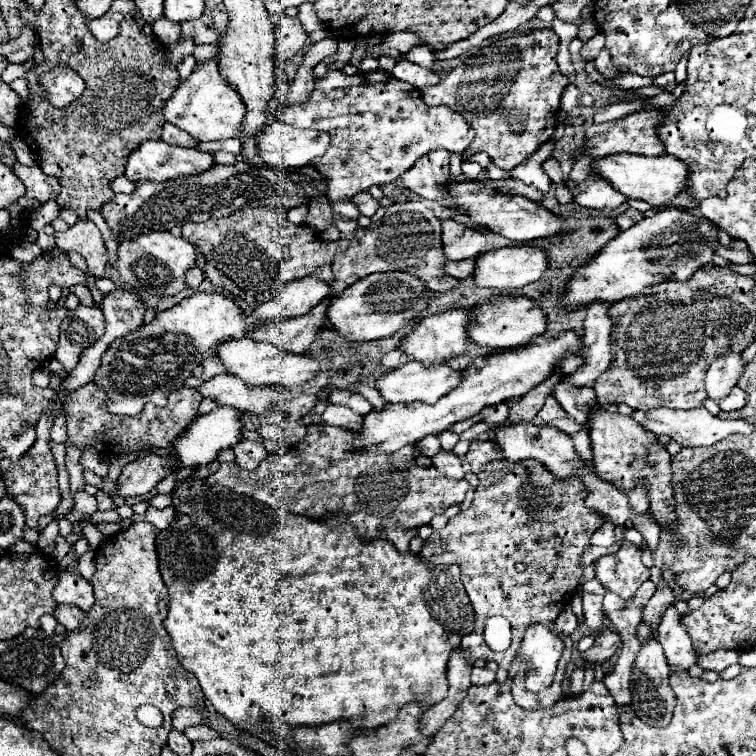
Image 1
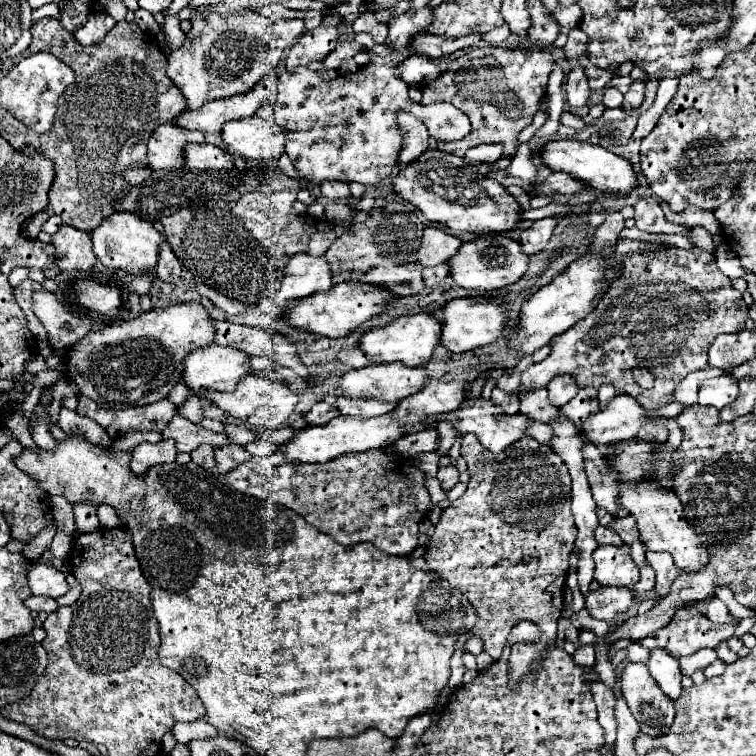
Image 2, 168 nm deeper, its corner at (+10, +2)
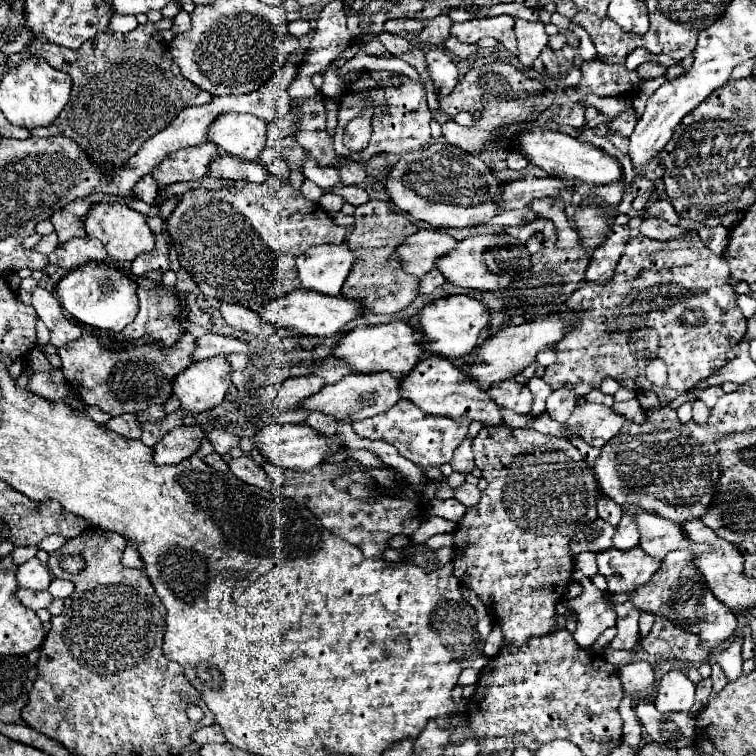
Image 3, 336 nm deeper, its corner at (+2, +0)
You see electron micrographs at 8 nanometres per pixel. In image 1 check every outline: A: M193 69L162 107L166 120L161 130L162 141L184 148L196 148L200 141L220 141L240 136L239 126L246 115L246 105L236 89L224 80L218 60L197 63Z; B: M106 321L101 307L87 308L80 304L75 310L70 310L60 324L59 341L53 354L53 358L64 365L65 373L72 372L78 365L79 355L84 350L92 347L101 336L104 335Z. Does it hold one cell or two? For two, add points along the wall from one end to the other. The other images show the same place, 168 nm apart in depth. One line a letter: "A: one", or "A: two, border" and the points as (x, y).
A: two, border (166, 122), (184, 129), (199, 141)
B: one

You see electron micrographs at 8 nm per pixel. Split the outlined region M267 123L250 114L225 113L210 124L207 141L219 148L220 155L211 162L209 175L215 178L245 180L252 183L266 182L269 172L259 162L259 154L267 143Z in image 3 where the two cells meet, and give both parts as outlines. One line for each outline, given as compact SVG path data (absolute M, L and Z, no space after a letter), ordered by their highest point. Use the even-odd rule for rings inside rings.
M225 113L217 116L213 124L210 124L207 133L207 141L219 148L220 154L226 153L239 160L259 161L259 154L267 143L267 123L250 114Z
M223 153L211 162L209 175L234 181L261 183L266 182L269 172L259 161L239 160L239 158Z

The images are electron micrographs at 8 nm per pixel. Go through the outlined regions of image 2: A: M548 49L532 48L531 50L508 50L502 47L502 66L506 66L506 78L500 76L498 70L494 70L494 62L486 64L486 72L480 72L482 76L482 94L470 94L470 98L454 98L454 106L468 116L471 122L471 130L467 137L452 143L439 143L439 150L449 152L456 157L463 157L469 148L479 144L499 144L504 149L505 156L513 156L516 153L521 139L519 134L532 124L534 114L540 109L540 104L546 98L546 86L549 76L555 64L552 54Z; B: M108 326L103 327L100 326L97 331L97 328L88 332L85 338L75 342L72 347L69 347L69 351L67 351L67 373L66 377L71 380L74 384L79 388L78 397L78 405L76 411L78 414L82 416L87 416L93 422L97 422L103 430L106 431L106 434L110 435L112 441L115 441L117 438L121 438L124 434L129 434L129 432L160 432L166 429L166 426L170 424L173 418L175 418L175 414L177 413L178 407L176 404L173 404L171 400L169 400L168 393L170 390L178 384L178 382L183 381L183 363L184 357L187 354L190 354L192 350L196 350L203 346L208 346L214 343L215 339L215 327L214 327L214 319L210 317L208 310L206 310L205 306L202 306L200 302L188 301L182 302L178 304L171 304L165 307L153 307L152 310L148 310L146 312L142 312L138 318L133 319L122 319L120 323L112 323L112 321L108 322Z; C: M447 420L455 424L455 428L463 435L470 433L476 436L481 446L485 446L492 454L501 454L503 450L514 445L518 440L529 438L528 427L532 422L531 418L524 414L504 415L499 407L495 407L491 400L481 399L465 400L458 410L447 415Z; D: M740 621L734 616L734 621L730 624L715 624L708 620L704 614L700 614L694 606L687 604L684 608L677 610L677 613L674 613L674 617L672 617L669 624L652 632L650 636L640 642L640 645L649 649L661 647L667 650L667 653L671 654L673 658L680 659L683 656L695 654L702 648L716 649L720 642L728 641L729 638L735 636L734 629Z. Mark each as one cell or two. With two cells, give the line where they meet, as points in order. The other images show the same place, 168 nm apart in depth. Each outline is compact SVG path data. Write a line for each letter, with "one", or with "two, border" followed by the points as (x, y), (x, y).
A: one
B: two, border (80, 395), (87, 396), (98, 406), (111, 410), (148, 405), (166, 397)
C: one
D: one

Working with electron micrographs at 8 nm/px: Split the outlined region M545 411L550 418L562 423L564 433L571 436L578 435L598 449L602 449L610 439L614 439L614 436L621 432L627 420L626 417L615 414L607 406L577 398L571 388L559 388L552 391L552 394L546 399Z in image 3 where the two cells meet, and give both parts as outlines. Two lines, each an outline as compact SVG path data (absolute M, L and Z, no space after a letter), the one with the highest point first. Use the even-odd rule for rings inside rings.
M559 388L552 391L552 394L546 399L545 411L556 422L564 423L571 416L578 402L579 398L574 395L571 388Z
M579 399L562 427L564 433L578 435L594 448L602 449L621 432L626 420L626 417L615 414L607 406Z

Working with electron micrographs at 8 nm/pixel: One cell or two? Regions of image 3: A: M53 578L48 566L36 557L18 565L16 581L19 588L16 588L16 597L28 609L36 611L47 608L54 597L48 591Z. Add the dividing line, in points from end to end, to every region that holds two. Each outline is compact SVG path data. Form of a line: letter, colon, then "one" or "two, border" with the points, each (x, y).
A: two, border (19, 586), (22, 585), (34, 590), (47, 589)

